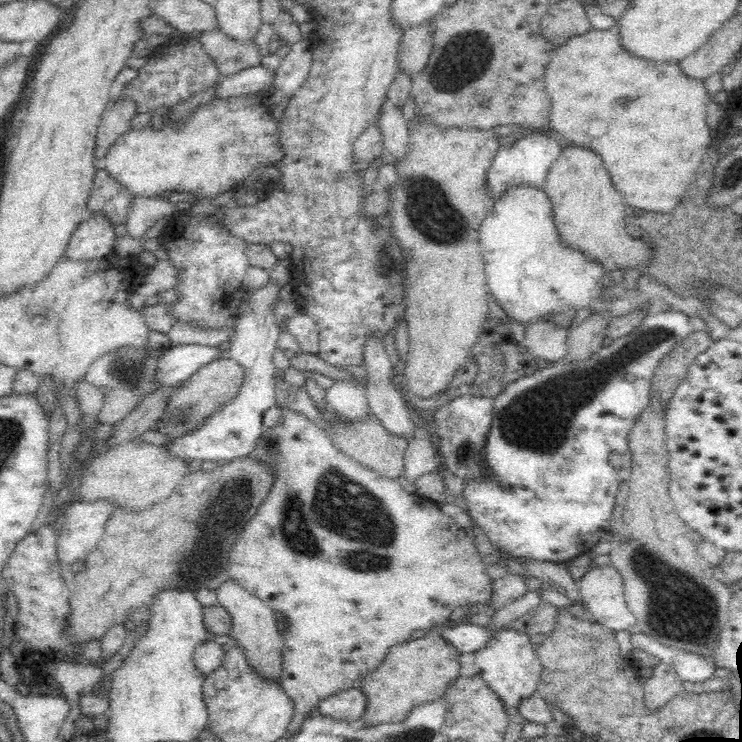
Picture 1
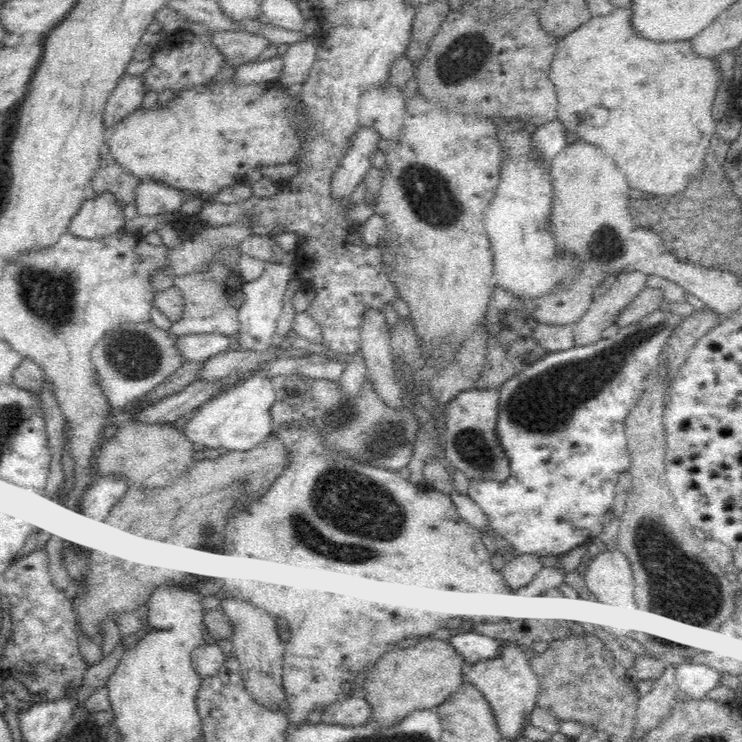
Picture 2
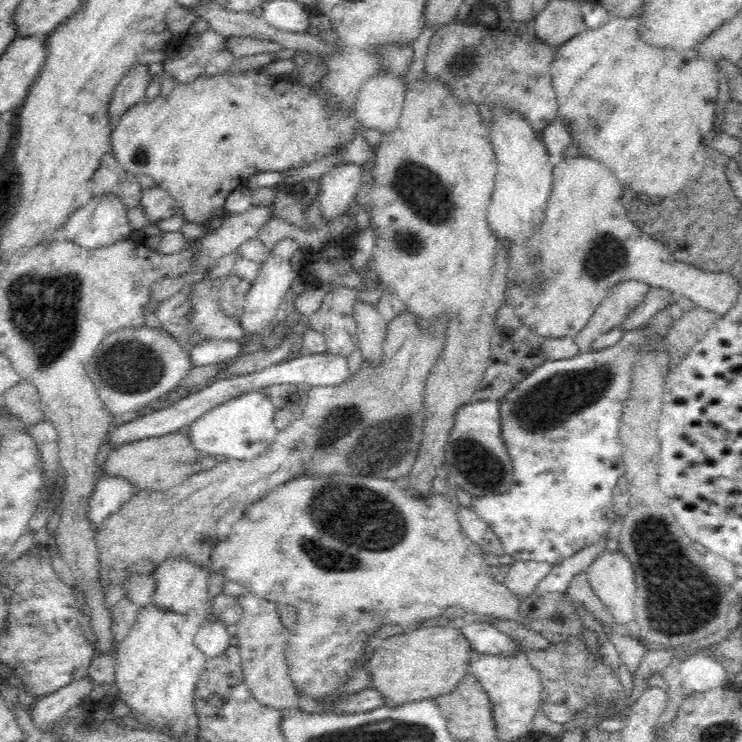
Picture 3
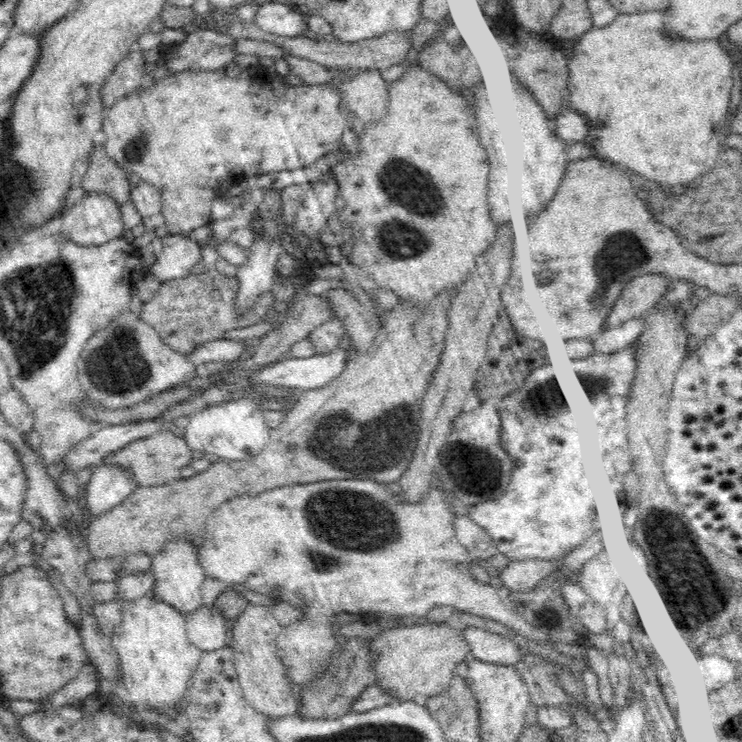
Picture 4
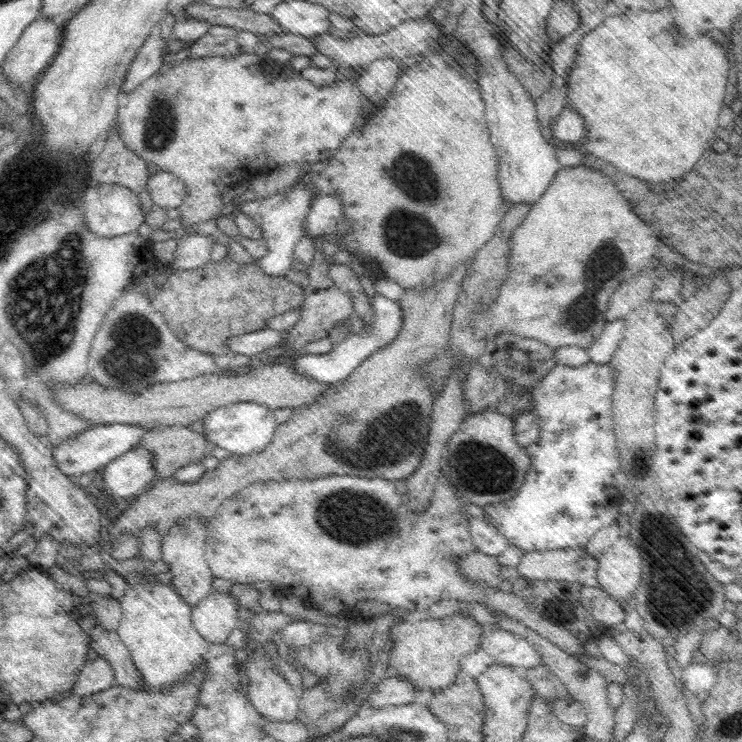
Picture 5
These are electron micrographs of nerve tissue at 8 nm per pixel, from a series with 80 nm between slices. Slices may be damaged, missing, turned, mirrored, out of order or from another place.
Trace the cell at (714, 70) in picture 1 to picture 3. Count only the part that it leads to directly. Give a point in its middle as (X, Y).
(729, 43)

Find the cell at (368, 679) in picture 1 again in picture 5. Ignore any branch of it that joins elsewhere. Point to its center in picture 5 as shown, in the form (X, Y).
(428, 653)

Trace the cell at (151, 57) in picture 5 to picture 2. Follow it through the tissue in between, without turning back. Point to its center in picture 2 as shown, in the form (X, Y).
(130, 92)

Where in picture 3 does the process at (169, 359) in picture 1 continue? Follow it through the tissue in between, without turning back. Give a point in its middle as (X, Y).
(213, 351)

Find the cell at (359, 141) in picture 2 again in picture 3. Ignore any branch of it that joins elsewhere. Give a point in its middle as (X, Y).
(338, 188)

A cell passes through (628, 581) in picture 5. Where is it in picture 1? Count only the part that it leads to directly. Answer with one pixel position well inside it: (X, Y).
(601, 589)

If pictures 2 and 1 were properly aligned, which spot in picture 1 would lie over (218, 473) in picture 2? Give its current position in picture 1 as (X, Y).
(216, 483)

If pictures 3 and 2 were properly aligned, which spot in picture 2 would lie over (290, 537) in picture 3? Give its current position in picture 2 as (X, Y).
(292, 528)

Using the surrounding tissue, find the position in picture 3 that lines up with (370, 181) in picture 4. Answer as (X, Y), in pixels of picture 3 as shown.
(381, 178)

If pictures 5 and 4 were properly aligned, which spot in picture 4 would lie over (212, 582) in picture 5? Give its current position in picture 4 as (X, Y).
(206, 584)

